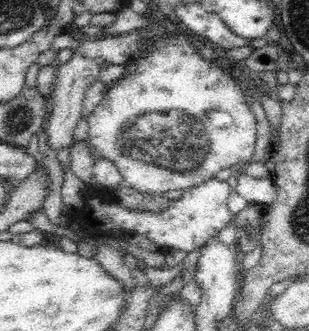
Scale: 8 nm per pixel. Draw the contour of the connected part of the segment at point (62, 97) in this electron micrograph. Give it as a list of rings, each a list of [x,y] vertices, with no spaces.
[[[73,51],[72,56],[66,63],[57,65],[57,77],[54,90],[48,95],[52,112],[50,112],[48,124],[44,128],[48,142],[56,153],[72,144],[73,134],[78,122],[81,120],[86,90],[94,82],[99,80],[98,74],[100,70],[102,70],[102,64],[99,60],[82,56],[76,53],[76,51]]]

